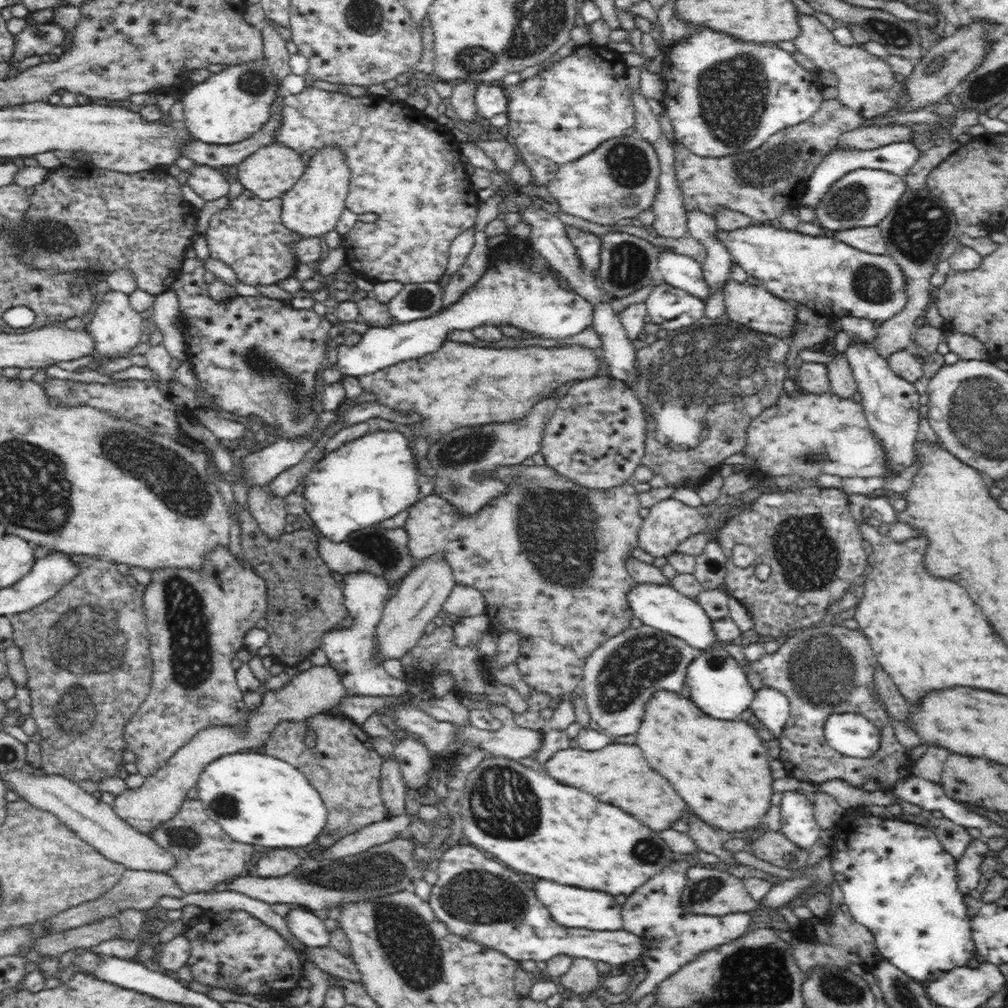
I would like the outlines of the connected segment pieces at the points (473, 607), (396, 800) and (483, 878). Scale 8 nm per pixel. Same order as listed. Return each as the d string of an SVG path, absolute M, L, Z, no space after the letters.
M457 584L443 607L446 614L455 614L461 618L478 616L486 611L484 596L478 588Z
M388 759L382 763L378 777L378 794L388 817L402 816L404 812L405 781L401 776L398 761Z
M474 845L446 847L438 858L436 880L430 885L427 903L433 915L454 936L469 937L484 948L492 948L515 961L546 962L554 956L586 958L617 965L630 962L644 951L642 937L625 930L588 931L566 928L553 921L549 910L512 868L492 860Z

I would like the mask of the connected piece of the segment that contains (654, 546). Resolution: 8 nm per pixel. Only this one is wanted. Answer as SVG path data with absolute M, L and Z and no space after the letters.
M668 497L651 506L648 516L643 518L641 527L637 528L638 548L654 559L667 557L670 553L676 553L680 543L684 542L689 536L702 533L706 528L708 519L700 514L698 507L692 507Z

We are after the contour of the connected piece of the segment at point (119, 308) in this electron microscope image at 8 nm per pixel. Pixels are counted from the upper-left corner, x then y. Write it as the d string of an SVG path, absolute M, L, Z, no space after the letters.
M110 290L102 295L100 303L94 307L96 320L108 322L88 322L92 330L96 354L102 356L122 356L124 350L138 344L148 328L140 313L132 308L129 295Z

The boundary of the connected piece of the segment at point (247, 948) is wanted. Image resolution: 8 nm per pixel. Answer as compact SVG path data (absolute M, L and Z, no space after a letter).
M226 910L218 914L218 920L208 936L204 922L198 922L194 928L184 932L191 946L187 964L196 980L204 984L238 982L244 992L237 994L266 994L272 998L284 992L288 994L288 990L299 986L298 980L303 976L299 950L278 930L245 910Z

